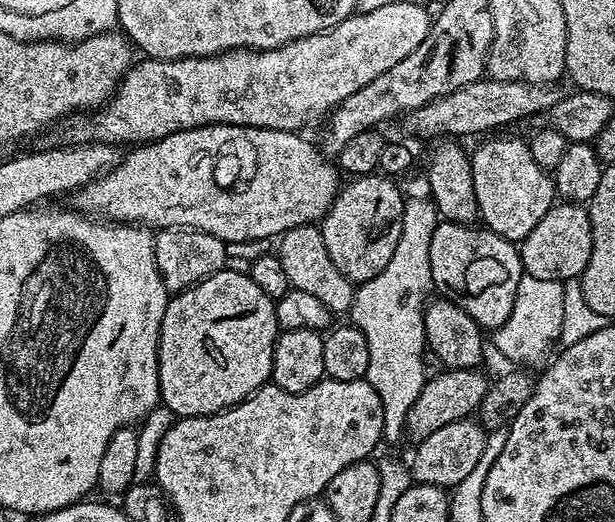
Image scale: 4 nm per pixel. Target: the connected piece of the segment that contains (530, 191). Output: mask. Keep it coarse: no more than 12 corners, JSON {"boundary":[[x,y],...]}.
{"boundary":[[511,133],[470,152],[488,231],[518,244],[555,206],[548,168]]}

